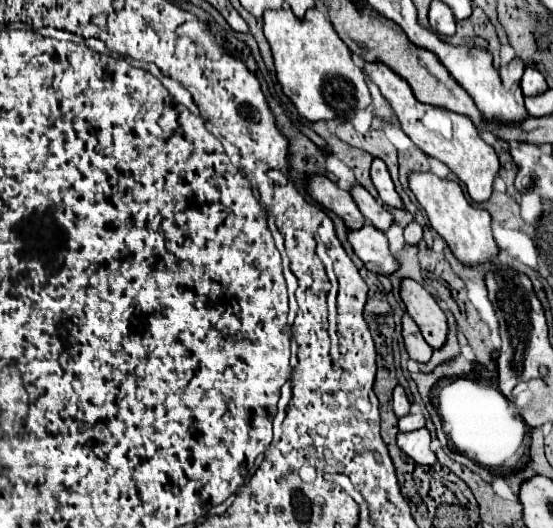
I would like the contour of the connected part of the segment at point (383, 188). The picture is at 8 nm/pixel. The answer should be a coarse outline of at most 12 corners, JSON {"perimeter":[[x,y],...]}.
{"perimeter":[[380,159],[372,161],[372,181],[380,199],[404,209],[390,173]]}

